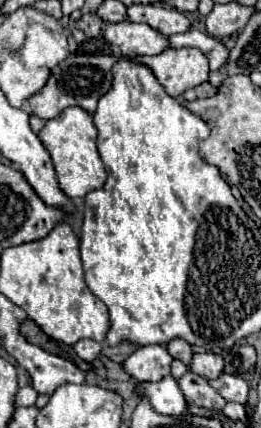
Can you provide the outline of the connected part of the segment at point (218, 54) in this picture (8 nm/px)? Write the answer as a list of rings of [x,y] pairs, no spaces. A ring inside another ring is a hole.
[[[191,29],[181,35],[171,35],[169,41],[171,41],[171,47],[197,47],[197,49],[201,49],[209,61],[211,71],[219,71],[227,63],[227,57],[229,57],[229,49],[225,47],[225,43],[221,39],[215,39],[209,33],[203,33],[197,29]]]

